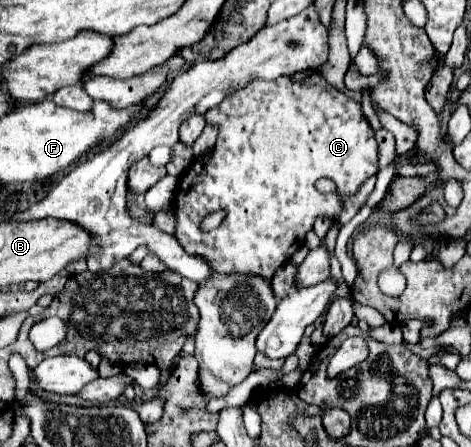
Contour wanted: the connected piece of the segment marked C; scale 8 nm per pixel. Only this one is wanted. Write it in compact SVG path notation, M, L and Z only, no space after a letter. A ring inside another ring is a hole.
M317 70L311 72L309 76L301 78L301 80L295 80L293 76L279 76L277 80L263 80L263 78L255 78L253 82L249 82L245 88L241 90L235 90L231 92L219 106L207 110L203 114L205 122L209 126L217 126L219 134L217 134L217 142L211 150L207 150L203 156L199 158L193 158L189 170L179 178L179 188L177 188L177 194L173 198L173 208L175 208L175 216L177 216L177 224L175 224L175 238L179 238L179 242L183 244L183 248L187 248L189 254L199 254L199 256L205 256L213 270L219 272L219 274L255 274L255 276L261 276L261 278L267 278L271 280L271 276L275 274L275 270L279 266L283 266L285 262L291 260L291 256L305 244L305 234L309 230L313 230L313 224L319 216L325 216L325 218L331 218L331 220L337 220L341 210L343 210L343 198L347 196L353 196L361 184L373 176L375 172L379 172L379 164L377 164L377 142L373 138L373 128L369 126L367 118L363 116L361 112L361 104L355 104L353 100L349 100L345 94L341 94L339 90L335 90ZM319 178L331 178L335 184L337 184L337 192L335 194L321 194L317 192L315 188L315 182ZM217 210L227 210L227 216L223 218L221 226L215 228L215 230L209 230L209 232L203 232L201 230L201 220Z

